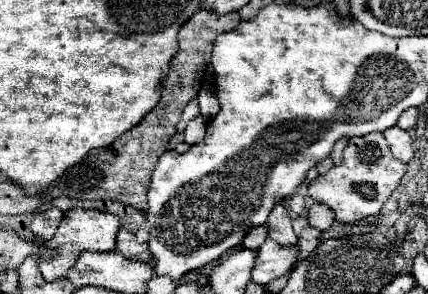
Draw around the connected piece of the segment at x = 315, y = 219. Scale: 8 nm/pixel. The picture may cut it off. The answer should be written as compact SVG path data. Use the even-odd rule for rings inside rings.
M316 202L316 204L310 206L306 218L308 218L308 222L310 222L314 228L318 228L320 232L326 232L326 230L332 226L332 222L334 222L334 212L332 212L326 204Z

